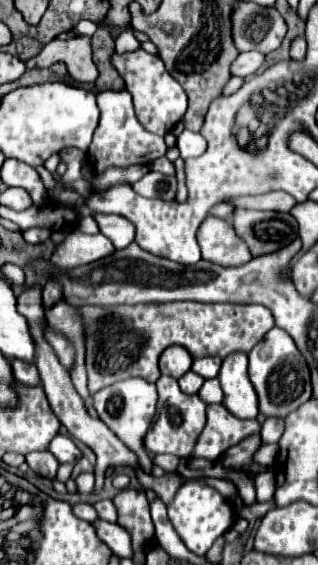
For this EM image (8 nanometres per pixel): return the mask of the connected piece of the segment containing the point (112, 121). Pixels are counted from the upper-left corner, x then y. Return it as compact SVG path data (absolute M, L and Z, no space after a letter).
M103 90L97 94L97 106L101 112L99 126L93 134L93 142L87 150L89 164L95 174L103 174L107 168L127 168L133 164L151 164L153 160L165 156L167 146L161 136L147 132L133 112L131 94L127 90Z

